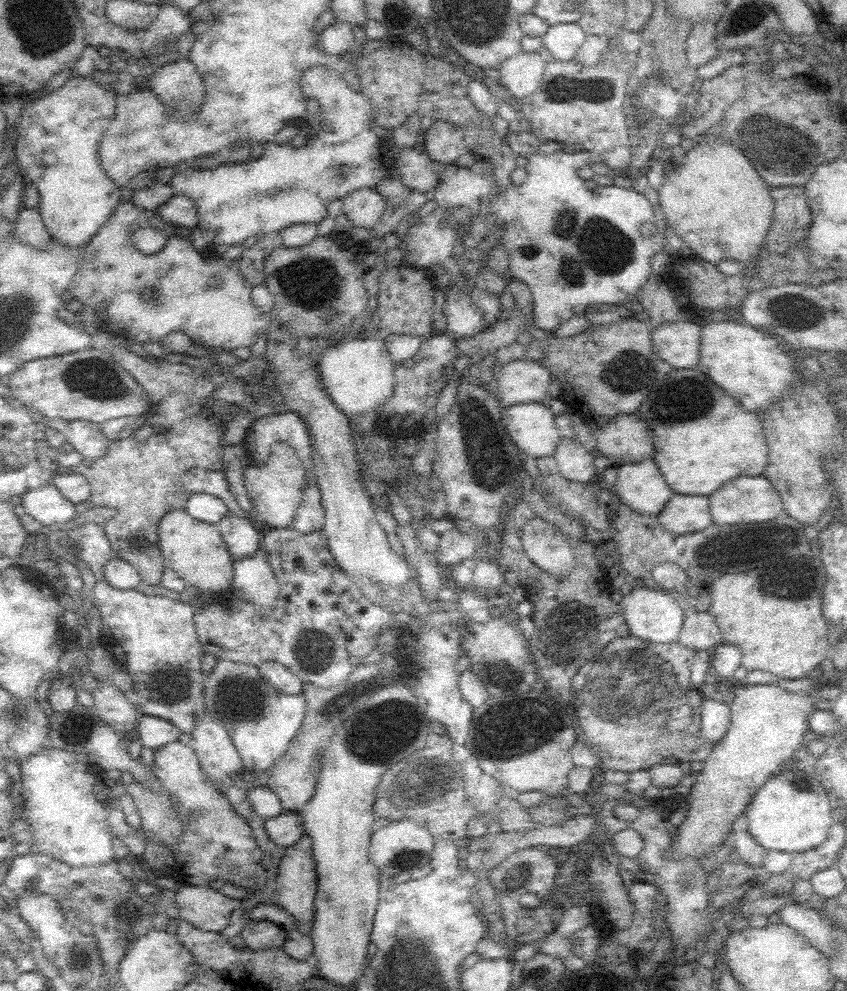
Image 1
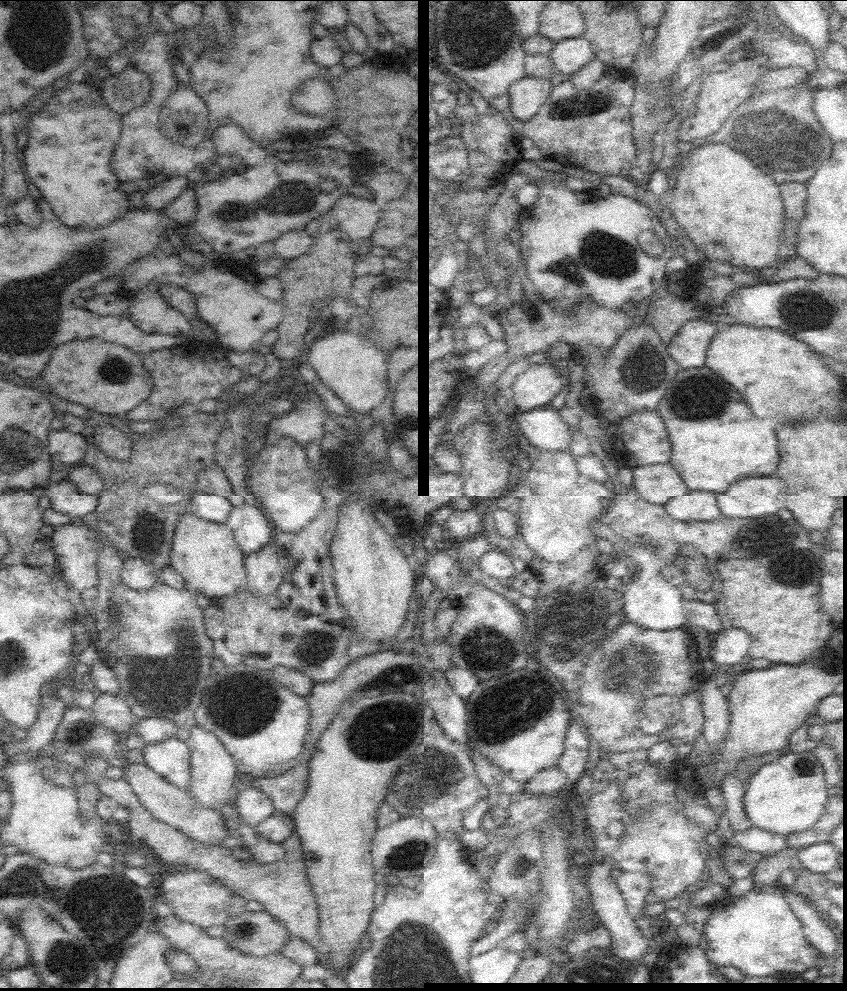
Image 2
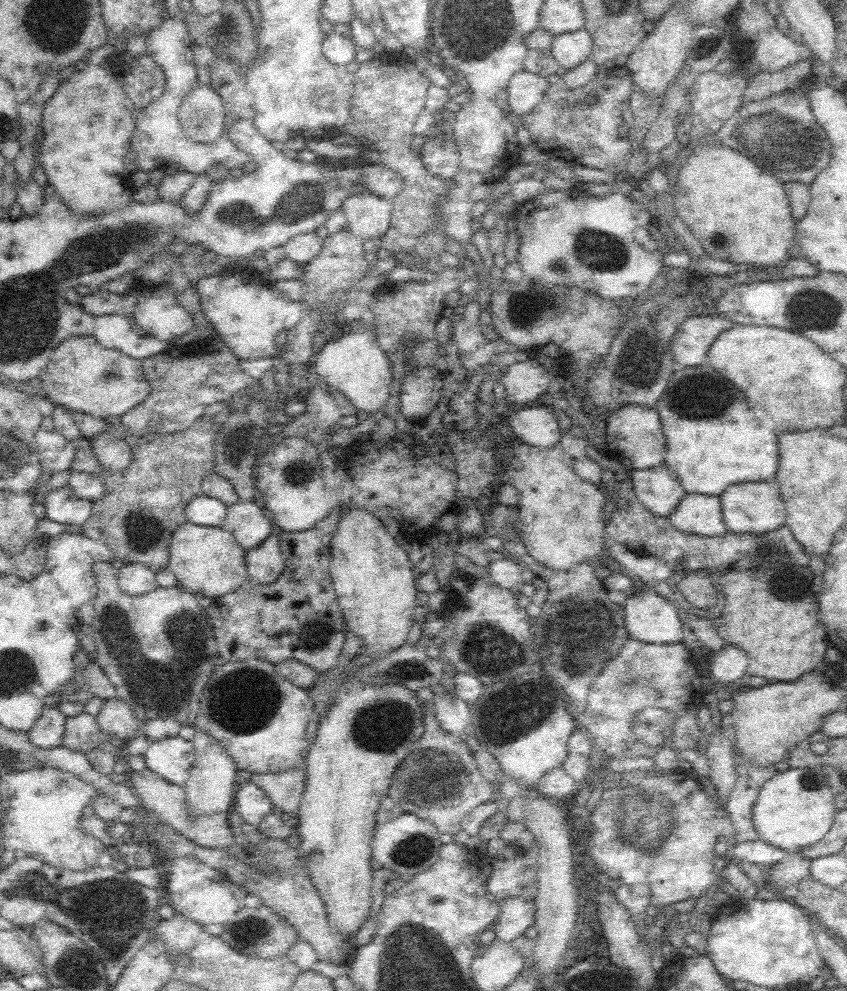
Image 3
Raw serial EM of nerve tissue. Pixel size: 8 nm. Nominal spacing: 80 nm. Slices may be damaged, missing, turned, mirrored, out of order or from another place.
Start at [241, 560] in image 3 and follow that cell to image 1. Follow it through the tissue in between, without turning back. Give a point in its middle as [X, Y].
[194, 549]

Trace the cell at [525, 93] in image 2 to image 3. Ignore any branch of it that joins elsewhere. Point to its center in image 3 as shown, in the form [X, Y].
[525, 90]

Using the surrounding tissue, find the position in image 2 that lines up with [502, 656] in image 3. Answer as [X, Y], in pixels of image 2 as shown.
[495, 652]

